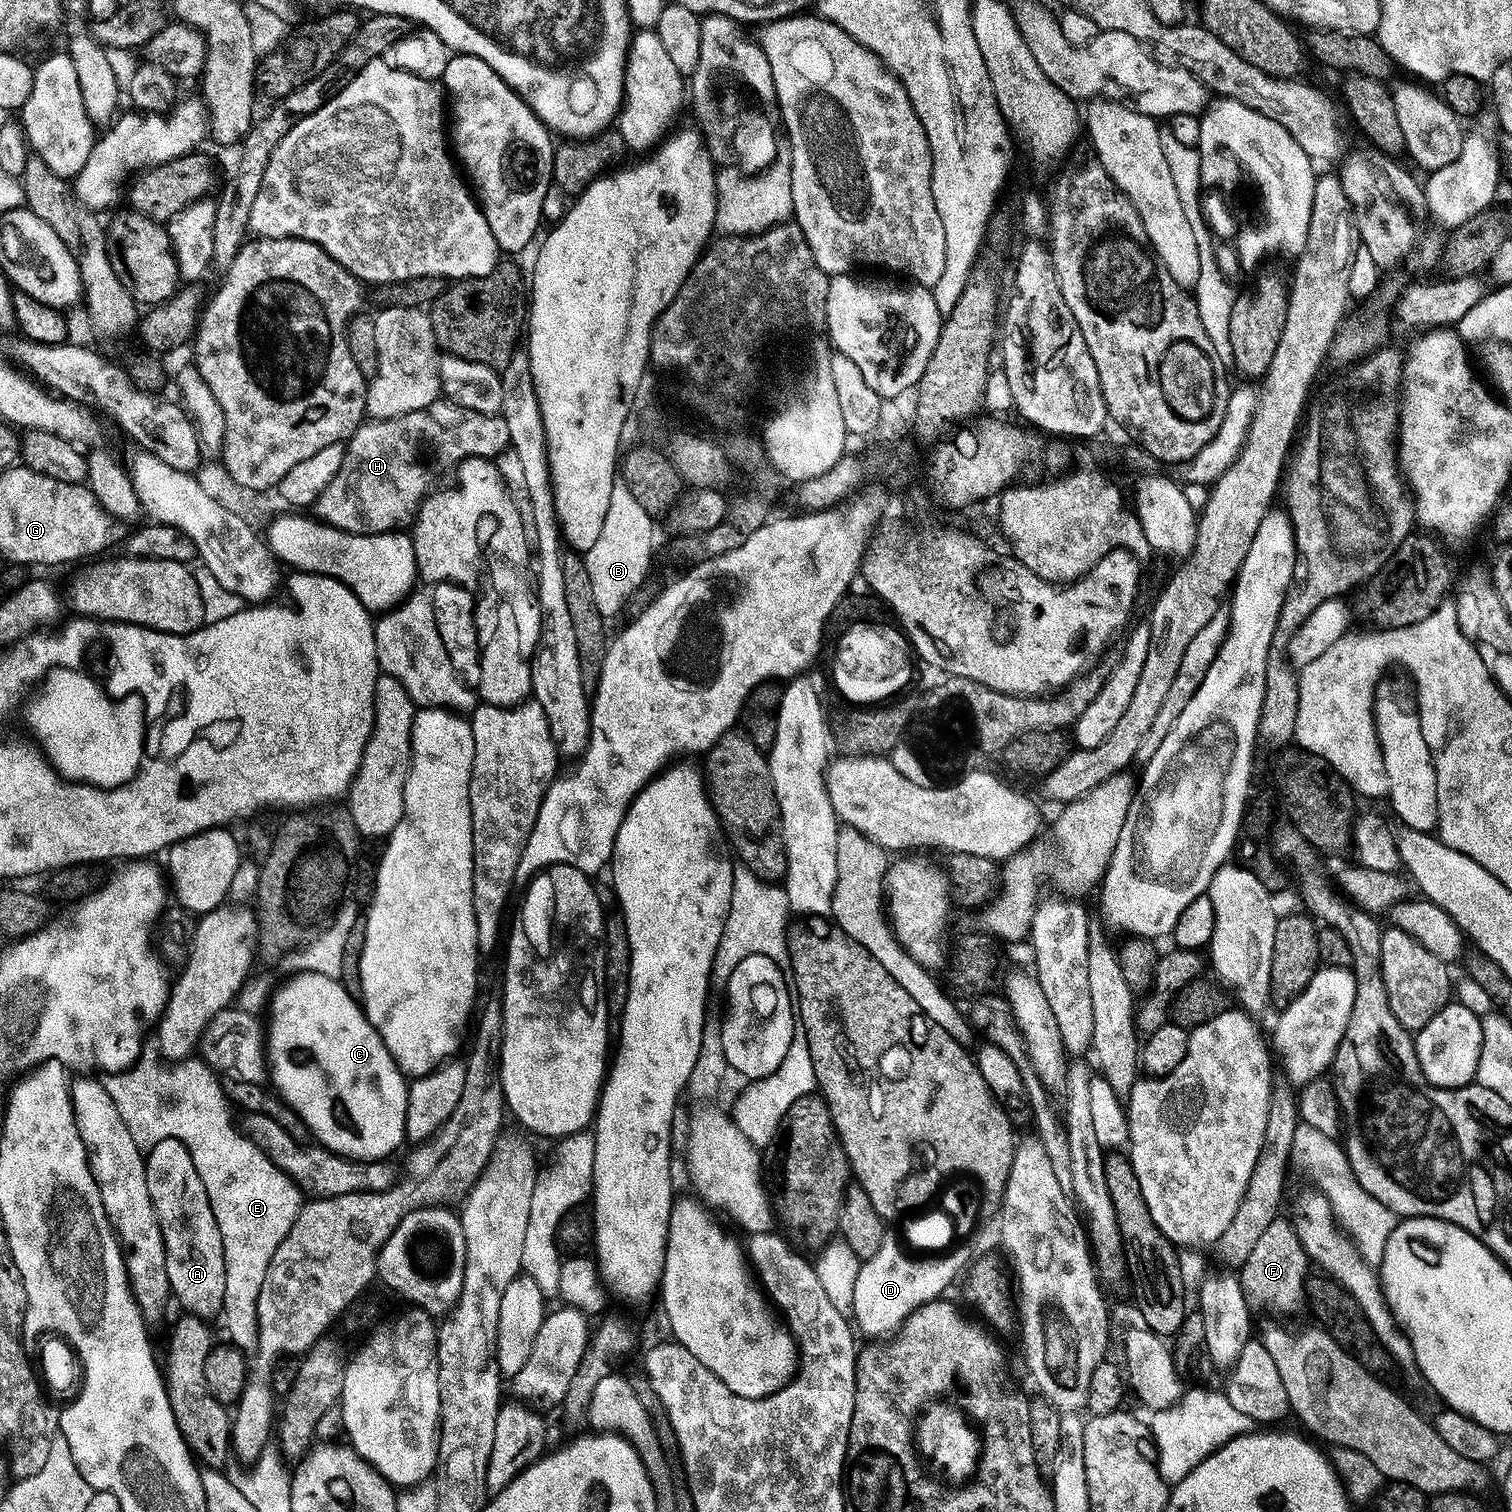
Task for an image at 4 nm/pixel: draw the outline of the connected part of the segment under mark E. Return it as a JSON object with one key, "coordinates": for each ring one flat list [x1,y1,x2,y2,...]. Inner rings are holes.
{"coordinates":[[185,1058,171,1066,160,1064,147,1068,144,1062,137,1062,123,1072,107,1073,102,1083,114,1106,118,1106,118,1114,122,1114,122,1122,126,1122,130,1138,134,1138,134,1146,138,1146,141,1152,147,1154,166,1138,174,1138,182,1142,186,1150,190,1150,190,1158,194,1158,194,1170,198,1170,198,1178,202,1178,202,1186,206,1186,210,1210,214,1210,218,1230,222,1230,222,1250,226,1258,226,1294,222,1321,224,1320,224,1328,228,1331,227,1339,244,1354,252,1354,256,1351,259,1340,258,1294,265,1281,266,1266,270,1266,274,1250,278,1250,282,1238,286,1238,290,1226,296,1221,302,1207,302,1193,294,1181,261,1150,259,1144,241,1131,237,1121,236,1124,232,1121,233,1109,225,1097,221,1081,203,1060],[169,1093,172,1094,172,1101,167,1104,164,1096]]}

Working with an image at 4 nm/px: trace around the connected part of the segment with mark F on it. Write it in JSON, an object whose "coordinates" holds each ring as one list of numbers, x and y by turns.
{"coordinates":[[1284,1218,1270,1222,1270,1226,1266,1226,1266,1230,1262,1230,1258,1242,1254,1242,1254,1250,1250,1250,1246,1262,1239,1265,1238,1268,1238,1279,1249,1308,1253,1310,1269,1308,1272,1312,1296,1312,1300,1307,1303,1309,1306,1304,1306,1285,1309,1275,1310,1261,1296,1233,1295,1223,1291,1219,1284,1220]]}

